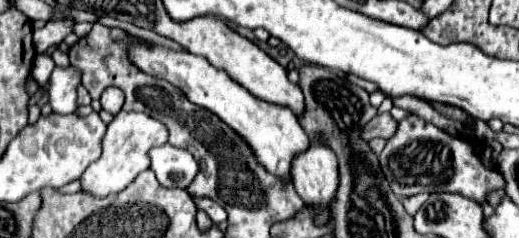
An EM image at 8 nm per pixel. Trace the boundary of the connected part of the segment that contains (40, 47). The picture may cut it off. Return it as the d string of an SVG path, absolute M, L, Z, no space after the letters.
M65 17L65 19L49 19L45 27L35 29L33 45L37 45L37 53L43 53L51 45L61 43L69 33L73 33L73 25L75 25L75 19Z

